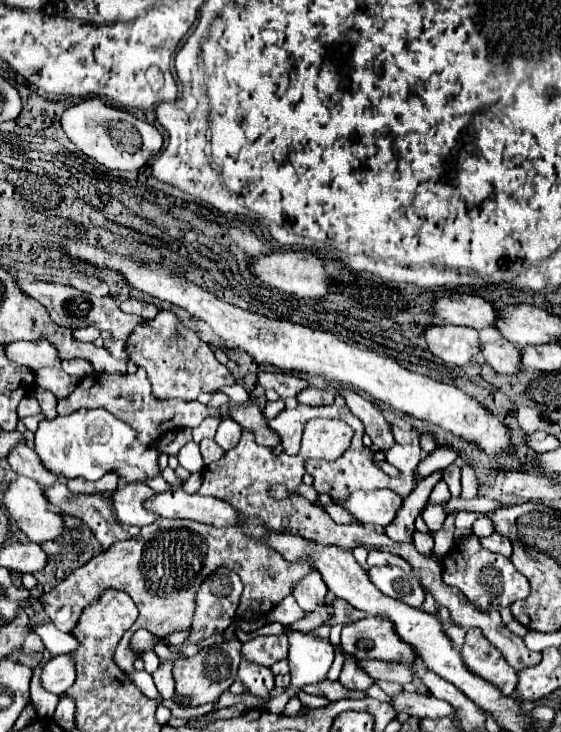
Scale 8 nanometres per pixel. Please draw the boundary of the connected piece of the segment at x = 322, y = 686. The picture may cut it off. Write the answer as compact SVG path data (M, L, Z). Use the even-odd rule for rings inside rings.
M318 682L314 686L302 686L302 692L306 694L314 694L314 696L324 696L328 698L330 702L336 702L336 700L342 700L342 698L364 698L366 694L364 692L354 692L354 690L348 690L344 688L340 682Z

